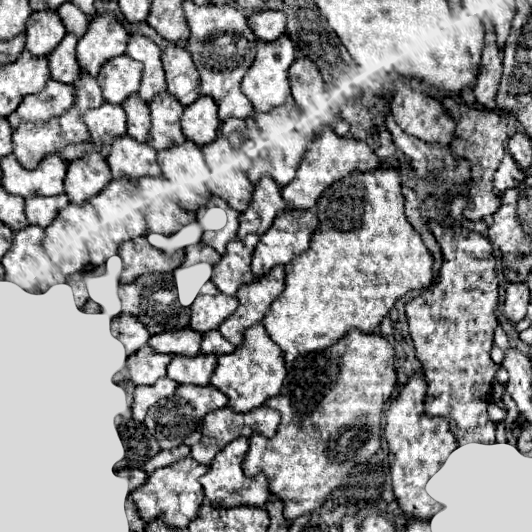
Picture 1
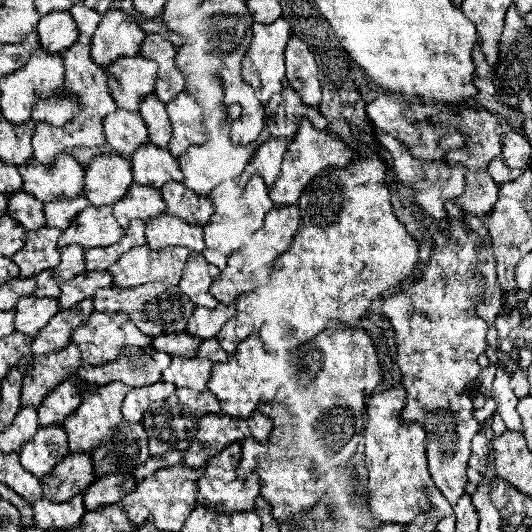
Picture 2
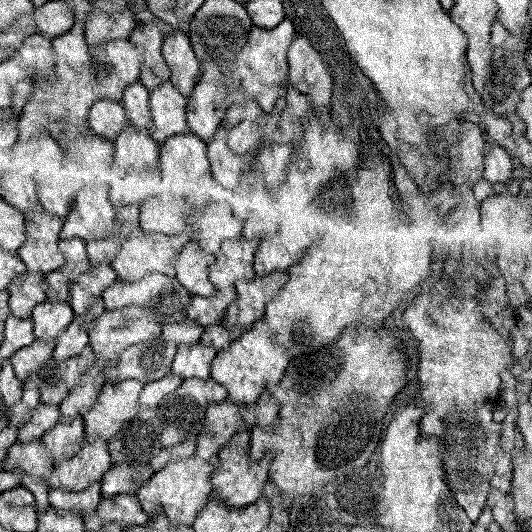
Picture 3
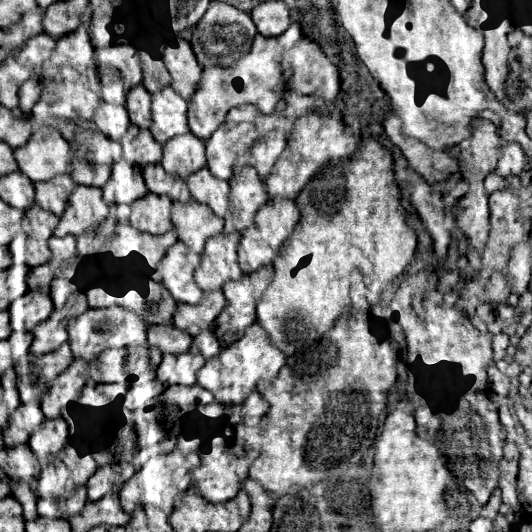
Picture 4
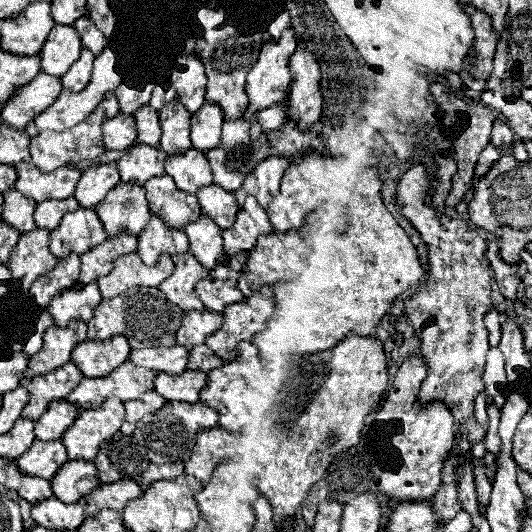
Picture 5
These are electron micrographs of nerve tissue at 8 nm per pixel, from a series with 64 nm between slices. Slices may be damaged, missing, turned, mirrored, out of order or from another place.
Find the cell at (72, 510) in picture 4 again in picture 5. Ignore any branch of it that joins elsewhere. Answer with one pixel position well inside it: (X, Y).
(51, 514)

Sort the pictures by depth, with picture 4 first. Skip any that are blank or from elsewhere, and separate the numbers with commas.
4, 3, 2, 1, 5

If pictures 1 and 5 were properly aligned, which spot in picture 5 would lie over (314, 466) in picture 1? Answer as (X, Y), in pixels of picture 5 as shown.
(298, 458)

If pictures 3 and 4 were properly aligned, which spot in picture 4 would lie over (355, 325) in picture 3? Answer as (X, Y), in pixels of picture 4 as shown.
(346, 317)

